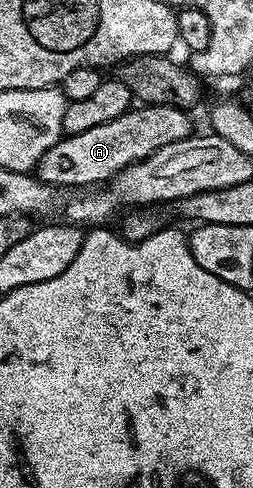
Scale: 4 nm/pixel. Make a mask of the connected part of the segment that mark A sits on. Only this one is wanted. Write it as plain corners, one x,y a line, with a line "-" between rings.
137,105
123,112
107,125
95,125
84,133
63,137
38,161
35,168
37,178
53,187
84,187
108,184
127,165
135,165
151,157
163,145
189,138
194,130
188,110
177,107

